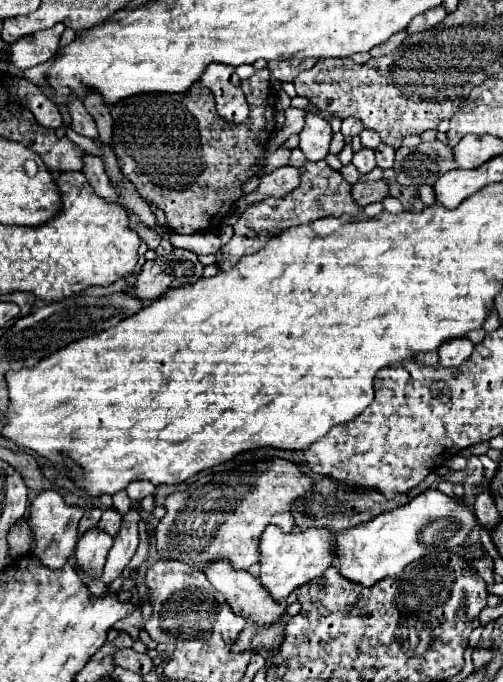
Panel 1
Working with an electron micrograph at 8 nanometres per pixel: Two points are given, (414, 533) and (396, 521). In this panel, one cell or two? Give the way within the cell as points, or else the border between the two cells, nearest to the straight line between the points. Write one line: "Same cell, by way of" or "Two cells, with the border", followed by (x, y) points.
Same cell, by way of (405, 527)

